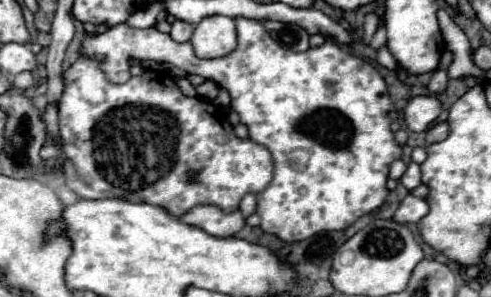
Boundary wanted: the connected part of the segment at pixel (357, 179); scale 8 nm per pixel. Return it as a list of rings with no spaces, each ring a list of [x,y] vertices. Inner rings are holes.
[[[238,17],[236,29],[238,47],[230,55],[218,59],[198,59],[190,43],[176,43],[190,41],[194,31],[194,25],[178,19],[172,23],[170,35],[160,33],[156,27],[134,29],[126,23],[114,25],[102,35],[86,33],[82,39],[80,55],[98,61],[110,83],[126,83],[132,77],[130,67],[134,61],[152,59],[158,63],[172,63],[190,75],[212,79],[224,87],[232,97],[232,109],[248,127],[250,139],[268,147],[272,153],[274,177],[270,185],[258,193],[258,215],[262,219],[260,227],[266,233],[274,233],[284,241],[304,241],[322,231],[342,231],[362,215],[376,211],[388,197],[386,181],[390,163],[402,157],[402,145],[396,143],[390,129],[390,123],[396,121],[398,113],[380,73],[368,61],[344,53],[334,41],[326,41],[324,45],[310,47],[302,53],[294,53],[280,47],[266,33],[260,21]]]

